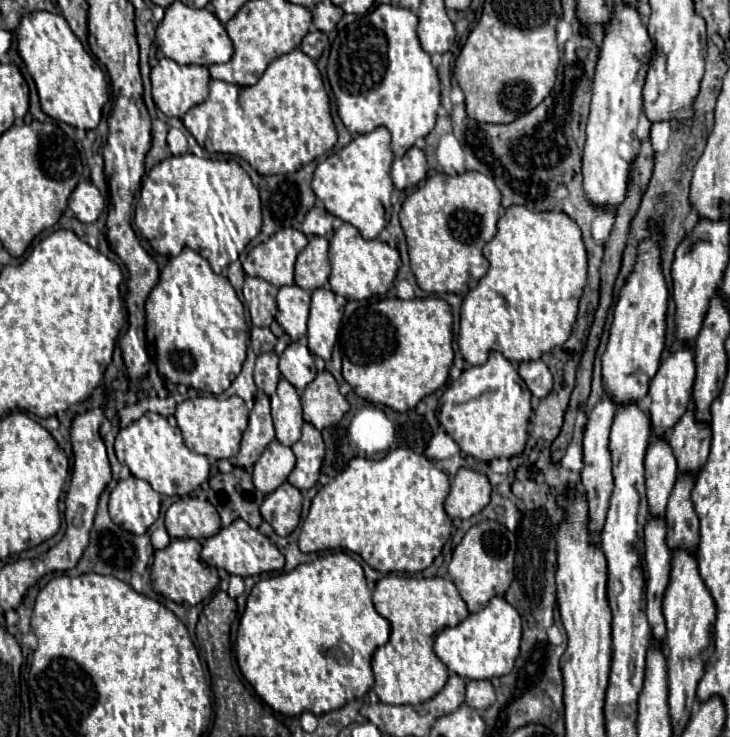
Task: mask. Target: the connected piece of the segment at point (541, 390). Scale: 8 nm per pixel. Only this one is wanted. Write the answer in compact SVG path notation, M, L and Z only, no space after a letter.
M539 359L539 361L527 361L519 365L519 375L525 381L527 389L533 393L533 397L537 399L545 399L551 393L553 387L553 377L547 369L547 365Z

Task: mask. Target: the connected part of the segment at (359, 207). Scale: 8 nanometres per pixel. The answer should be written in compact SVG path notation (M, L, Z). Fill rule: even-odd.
M377 127L371 133L355 137L339 153L329 155L323 163L319 163L311 183L313 191L331 215L355 225L363 237L375 239L387 223L385 207L391 207L393 159L391 135L385 127Z

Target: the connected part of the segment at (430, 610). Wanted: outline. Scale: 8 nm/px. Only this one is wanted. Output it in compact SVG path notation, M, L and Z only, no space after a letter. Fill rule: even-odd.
M389 575L377 583L373 591L373 603L377 613L391 623L389 643L379 647L373 655L373 691L381 703L389 705L419 705L429 701L435 697L435 693L439 693L439 689L443 689L449 677L447 667L433 651L435 635L445 627L455 627L469 615L457 587L453 581L443 577L415 579ZM411 627L417 627L417 635Z

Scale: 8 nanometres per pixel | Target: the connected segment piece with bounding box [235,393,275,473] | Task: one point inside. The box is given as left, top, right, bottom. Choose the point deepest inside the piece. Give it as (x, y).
(260, 433)

